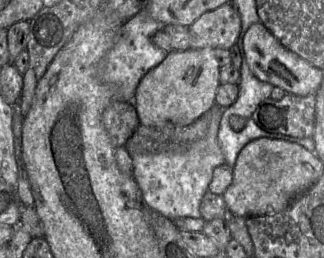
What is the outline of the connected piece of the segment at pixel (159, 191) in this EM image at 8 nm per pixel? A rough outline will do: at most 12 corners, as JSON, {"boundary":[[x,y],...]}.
{"boundary":[[223,109],[203,139],[132,155],[133,177],[151,210],[171,220],[201,217]]}

